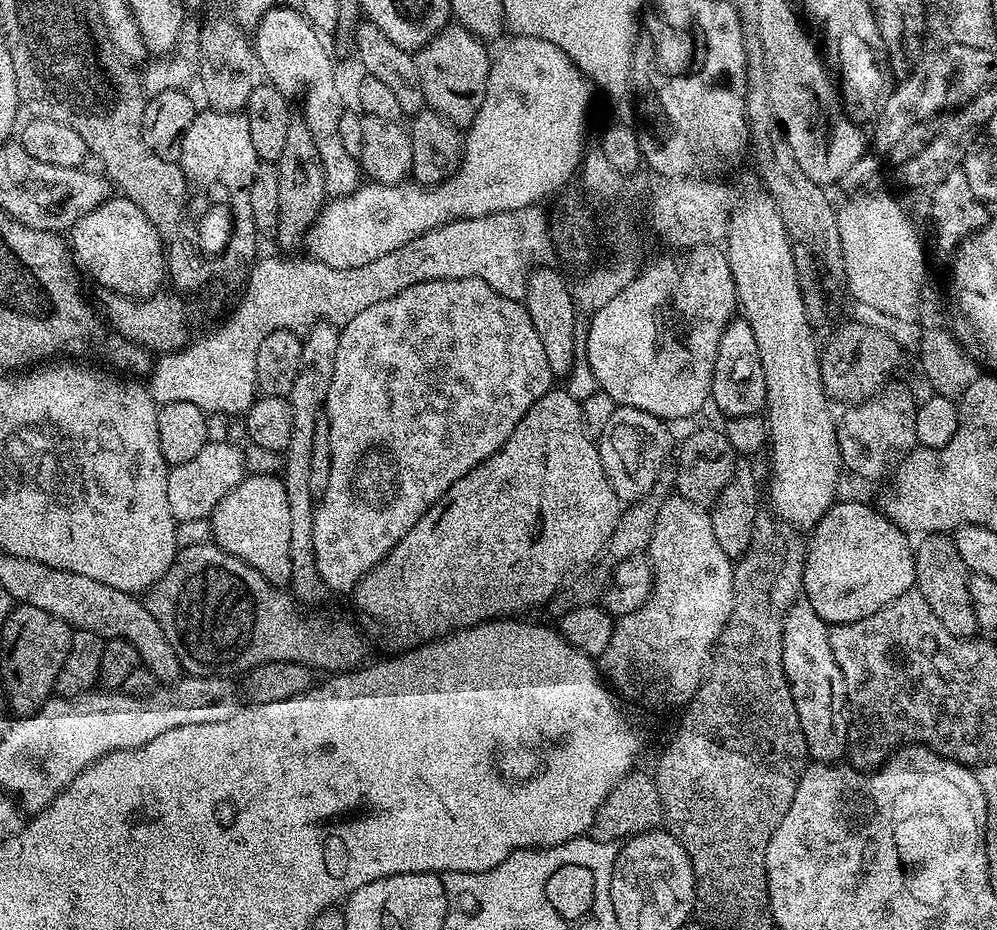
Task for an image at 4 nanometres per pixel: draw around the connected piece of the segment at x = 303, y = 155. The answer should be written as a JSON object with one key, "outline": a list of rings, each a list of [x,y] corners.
{"outline":[[[293,119],[290,134],[286,134],[286,150],[278,162],[280,189],[278,202],[280,203],[280,217],[274,231],[274,239],[284,248],[296,248],[305,243],[308,231],[320,213],[324,210],[326,193],[324,190],[324,175],[320,159],[316,157],[314,138],[303,119]]]}

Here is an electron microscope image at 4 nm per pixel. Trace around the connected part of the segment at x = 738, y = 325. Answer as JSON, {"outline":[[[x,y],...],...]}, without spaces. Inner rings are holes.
{"outline":[[[733,319],[718,342],[718,358],[714,362],[711,403],[716,403],[724,418],[734,416],[758,416],[766,408],[766,374],[762,370],[762,358],[758,355],[758,342],[754,342],[754,330],[748,321]]]}

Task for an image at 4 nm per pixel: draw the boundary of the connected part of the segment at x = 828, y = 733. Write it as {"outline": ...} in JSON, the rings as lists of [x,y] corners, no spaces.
{"outline":[[[806,602],[793,604],[784,619],[782,666],[792,691],[792,701],[798,710],[798,722],[806,738],[809,757],[816,762],[843,761],[848,751],[848,691],[844,685],[842,670],[838,670],[838,662],[834,662],[834,650],[830,648],[830,625],[817,614],[814,606]]]}

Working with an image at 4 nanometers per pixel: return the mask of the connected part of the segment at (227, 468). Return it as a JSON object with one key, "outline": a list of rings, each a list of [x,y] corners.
{"outline":[[[220,440],[210,442],[190,462],[182,462],[175,465],[169,471],[168,485],[166,486],[166,498],[170,501],[170,510],[172,517],[177,521],[182,520],[208,520],[212,511],[238,486],[244,479],[246,473],[244,470],[244,453],[238,447],[227,444],[226,441]]]}

